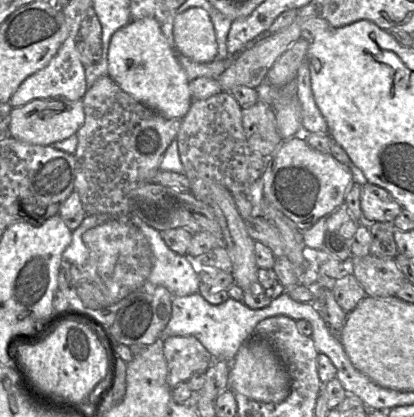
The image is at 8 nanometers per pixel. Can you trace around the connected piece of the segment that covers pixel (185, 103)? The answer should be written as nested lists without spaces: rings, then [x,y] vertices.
[[[152,17],[131,20],[112,35],[108,75],[124,92],[167,119],[182,119],[193,101],[186,72],[162,33],[161,24]]]

